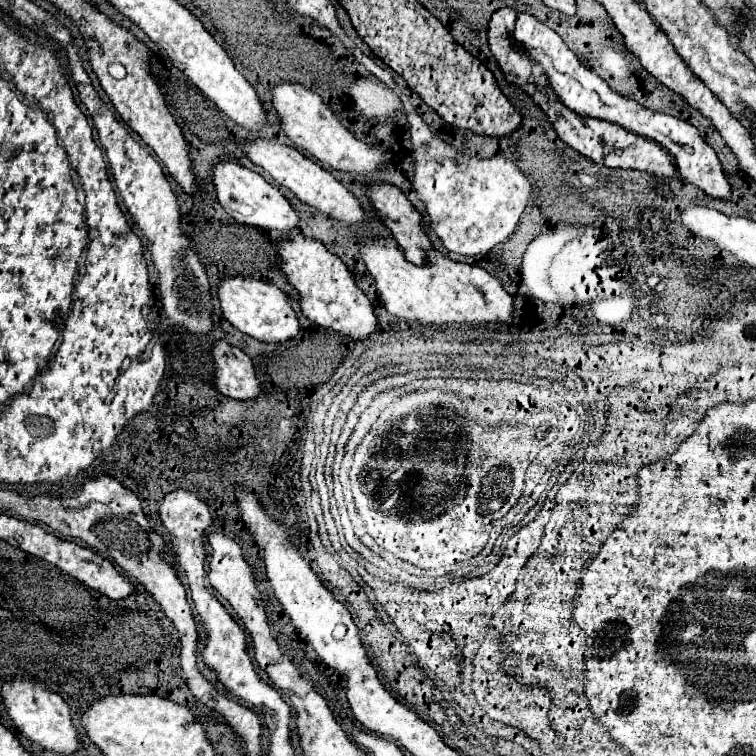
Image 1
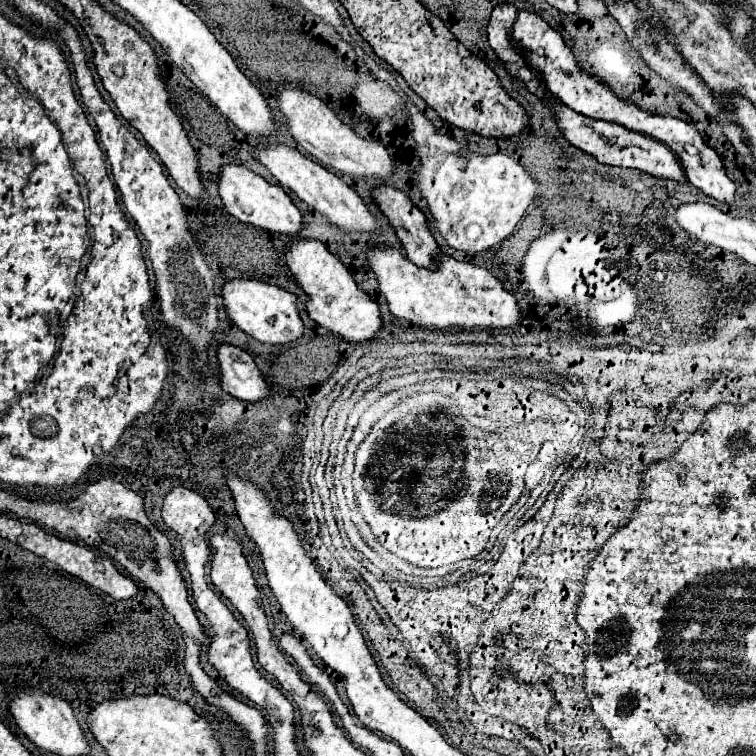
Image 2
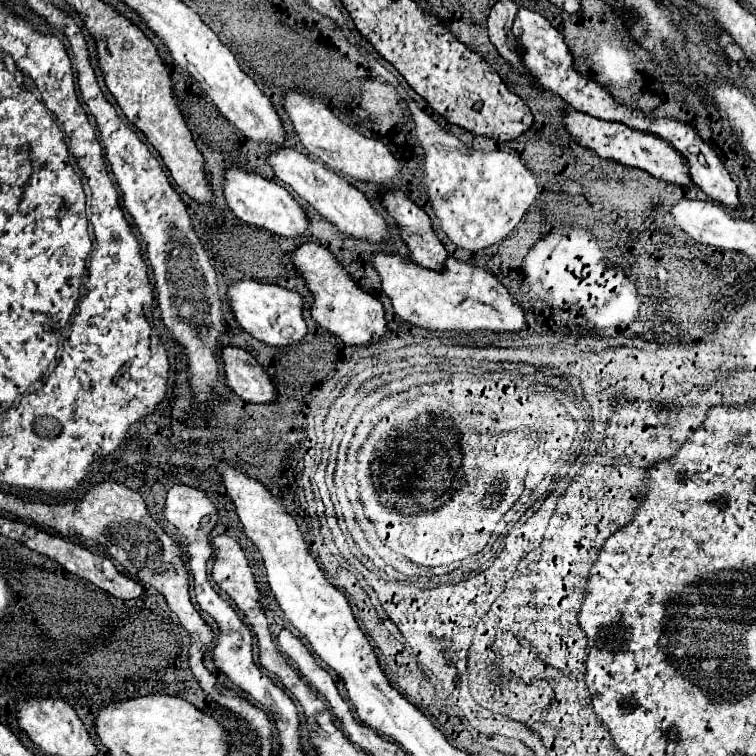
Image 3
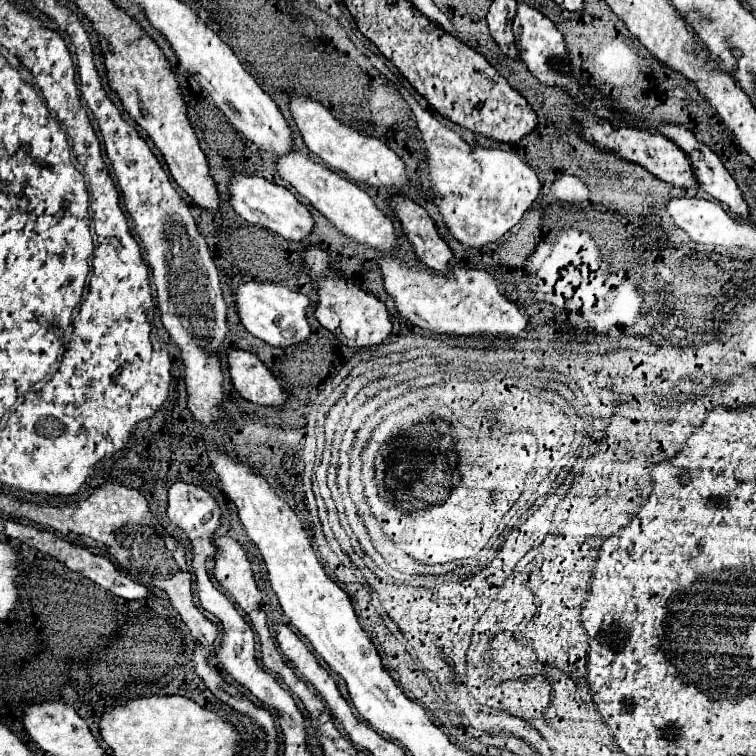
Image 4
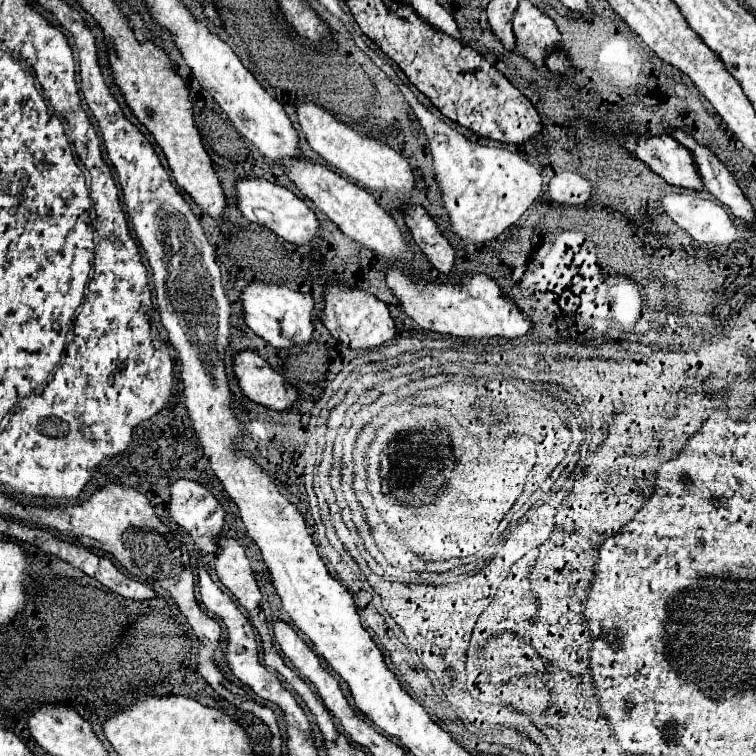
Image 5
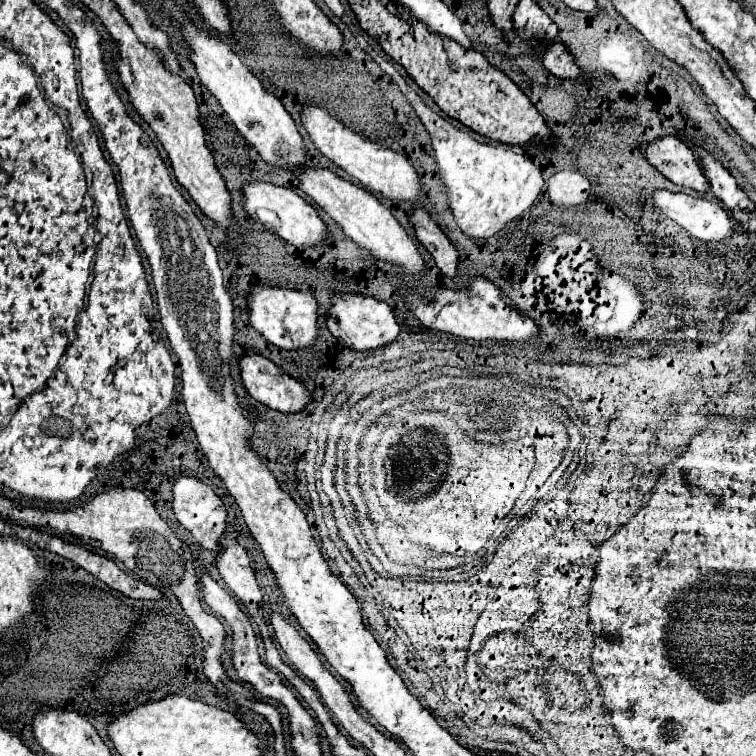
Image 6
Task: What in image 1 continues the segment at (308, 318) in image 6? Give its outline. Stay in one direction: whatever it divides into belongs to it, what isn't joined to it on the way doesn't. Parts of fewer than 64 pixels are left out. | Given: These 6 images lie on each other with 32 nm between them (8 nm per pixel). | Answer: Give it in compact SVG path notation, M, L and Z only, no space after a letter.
M224 278L218 286L218 298L222 306L222 316L240 332L260 340L260 342L286 342L300 334L302 326L296 318L294 308L290 306L290 296L284 294L274 284L266 284L254 278Z

